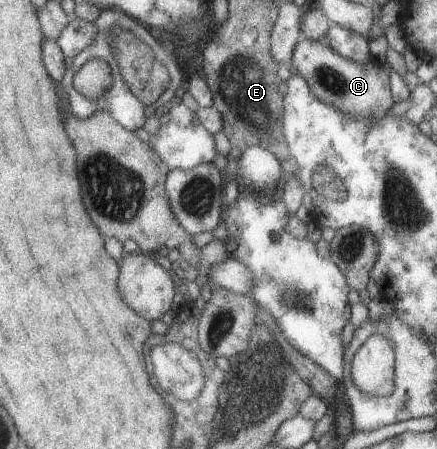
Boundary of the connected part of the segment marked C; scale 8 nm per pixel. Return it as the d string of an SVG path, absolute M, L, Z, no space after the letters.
M301 33L290 64L294 65L300 77L307 80L311 90L324 103L333 105L346 115L377 120L390 112L390 107L394 104L389 75L375 60L365 64L356 63L336 53L324 41L308 39Z

